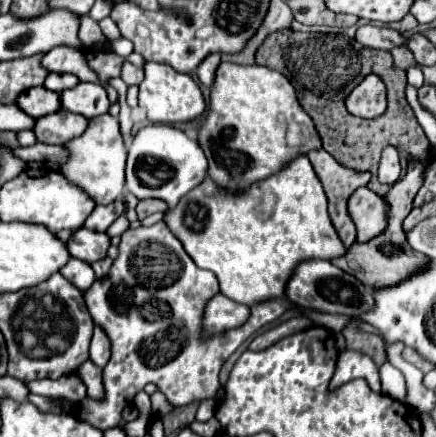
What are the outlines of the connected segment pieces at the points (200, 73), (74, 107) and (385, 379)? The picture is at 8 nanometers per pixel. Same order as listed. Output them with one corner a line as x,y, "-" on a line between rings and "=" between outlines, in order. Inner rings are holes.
213,53
213,55
209,55
209,57
197,67
197,77
199,77
199,81
201,81
207,89
213,89
215,71
217,71
219,63
221,63
221,55
=
79,83
73,89
67,89
61,93
61,107
79,113
85,117
99,117
109,113
111,101
107,97
107,91
99,83
=
385,359
385,363
381,365
379,375
381,375
381,383
383,383
383,393
397,401
405,401
405,397
407,397
405,379
401,372
389,363
389,359

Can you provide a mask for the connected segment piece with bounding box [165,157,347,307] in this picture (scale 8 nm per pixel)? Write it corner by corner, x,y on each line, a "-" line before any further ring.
299,157
289,167
285,167
285,171
253,183
243,195
231,195
229,191
215,187
215,183
207,179
205,183
201,183
201,187
185,195
185,199
181,199
175,209
169,209
165,213
165,223
181,239
185,251
195,261
195,265
215,273
221,293
249,307
269,299
285,297
287,283
297,265
301,265
303,261
333,261
343,257
347,251
329,219
323,185
317,179
307,157

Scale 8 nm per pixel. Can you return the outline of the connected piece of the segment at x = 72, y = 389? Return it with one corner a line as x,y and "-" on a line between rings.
67,375
57,381
53,381
53,379
29,381
27,387
31,389
31,393
45,395
51,399
65,399
71,403
79,403
85,397
85,383
77,375

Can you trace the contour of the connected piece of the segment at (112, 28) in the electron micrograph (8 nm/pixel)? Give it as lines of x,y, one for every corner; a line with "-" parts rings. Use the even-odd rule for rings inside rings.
111,17
101,19
101,21
99,21
99,27
101,27
103,35
105,35
109,41
115,41
115,39
121,37
121,33
119,33
119,29
117,29
117,25
115,25
115,21
113,21

